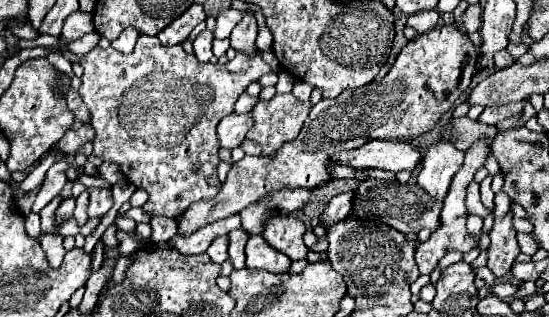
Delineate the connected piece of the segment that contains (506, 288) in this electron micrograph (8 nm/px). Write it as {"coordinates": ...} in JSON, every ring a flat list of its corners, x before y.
{"coordinates":[[499,282,499,284,495,284,493,292,495,292,495,296,499,296,499,298,507,298,507,296,513,296,519,288,521,288,521,286,515,284,515,282]]}

